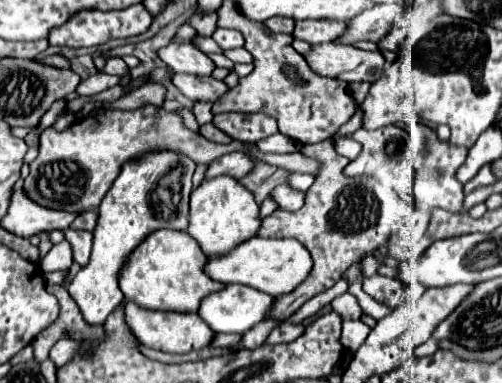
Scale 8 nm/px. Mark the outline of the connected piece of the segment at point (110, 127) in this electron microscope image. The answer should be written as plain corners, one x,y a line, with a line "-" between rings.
140,107
136,111
106,111
100,117
84,117
66,131
56,131
54,127
48,127
40,135
40,153
30,163
30,175
24,181
26,195
48,209
56,211
70,211
70,213
84,213
90,209
96,209
114,179
120,173
120,167
154,149
180,149
180,153
188,155
194,163
212,163
214,159
232,153
232,151
246,151
258,161
264,161
274,167
282,167
286,171
300,171
318,175
320,163
312,157
298,153
292,155
266,155
256,145
232,141
228,145
212,143
204,139
202,135
192,133
186,129
178,115
168,113
160,107

